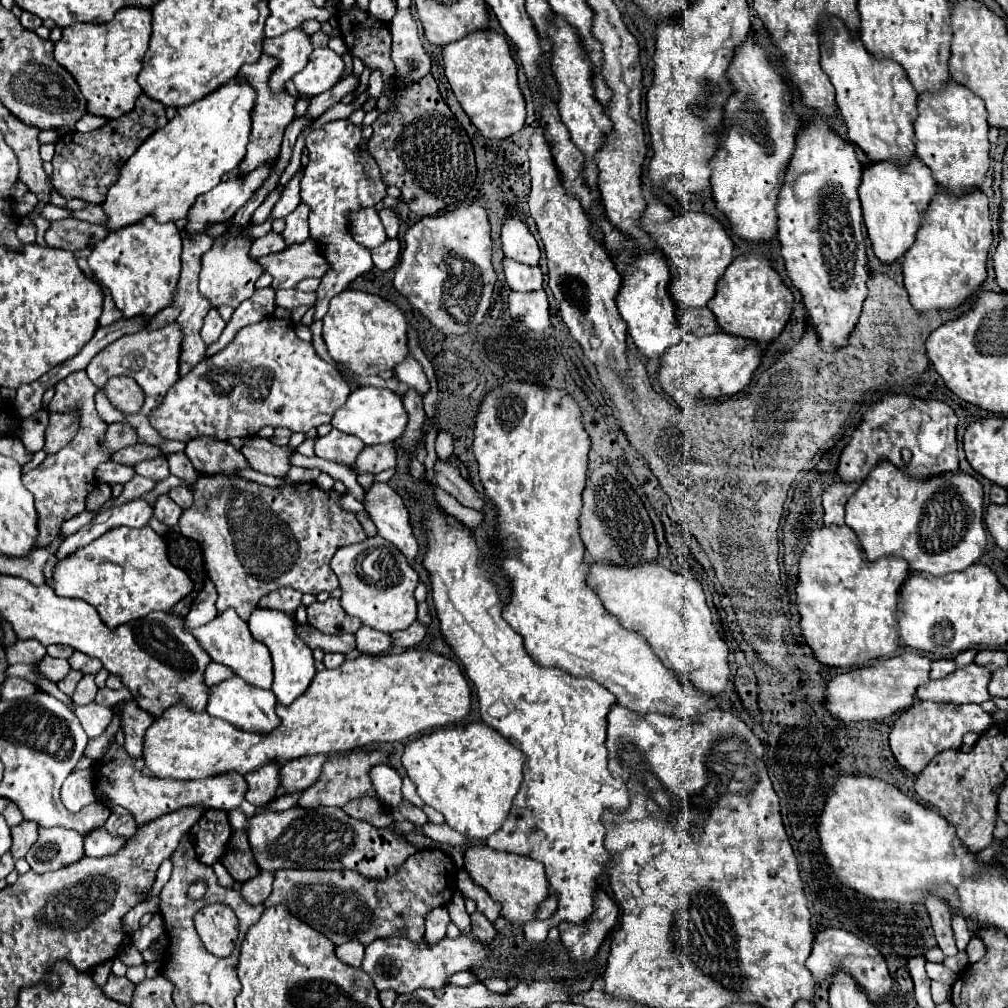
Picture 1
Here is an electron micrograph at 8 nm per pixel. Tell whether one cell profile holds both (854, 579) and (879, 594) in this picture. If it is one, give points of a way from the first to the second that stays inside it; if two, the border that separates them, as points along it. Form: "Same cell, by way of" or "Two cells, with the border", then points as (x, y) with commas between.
Same cell, by way of (866, 592)

